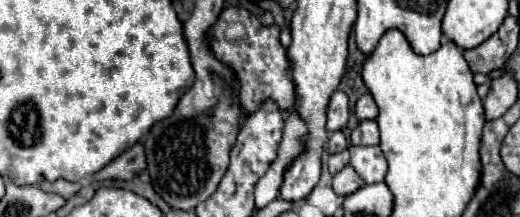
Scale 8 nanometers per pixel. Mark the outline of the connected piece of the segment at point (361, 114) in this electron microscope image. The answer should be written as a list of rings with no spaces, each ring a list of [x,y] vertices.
[[[365,94],[365,96],[361,96],[361,98],[357,100],[355,114],[357,114],[357,118],[361,118],[361,120],[363,120],[363,118],[369,118],[369,120],[377,118],[379,108],[377,108],[377,104],[375,104],[375,100],[373,100],[371,94]]]

